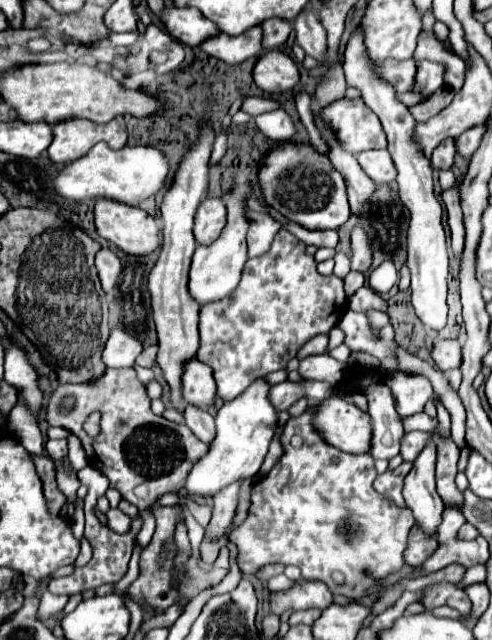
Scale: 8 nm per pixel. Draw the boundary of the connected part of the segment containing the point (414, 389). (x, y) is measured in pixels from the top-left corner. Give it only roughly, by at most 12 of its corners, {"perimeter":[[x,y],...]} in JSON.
{"perimeter":[[411,373],[387,377],[397,413],[421,413],[433,395],[429,379]]}

